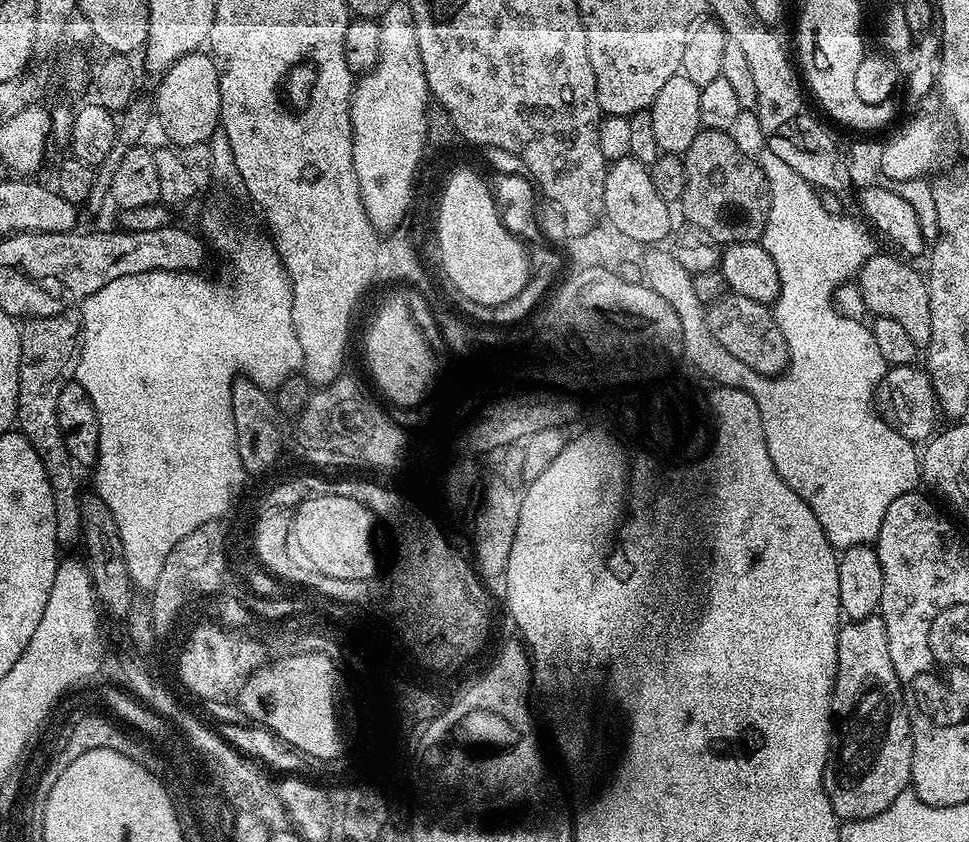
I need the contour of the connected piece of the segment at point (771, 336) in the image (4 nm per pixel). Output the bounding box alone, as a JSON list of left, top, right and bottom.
[706,291,788,376]

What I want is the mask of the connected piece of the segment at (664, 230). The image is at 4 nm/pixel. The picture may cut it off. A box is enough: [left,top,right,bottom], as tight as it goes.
[604,158,674,241]

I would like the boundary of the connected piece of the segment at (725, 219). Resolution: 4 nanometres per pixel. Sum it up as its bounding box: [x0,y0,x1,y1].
[682,130,772,246]

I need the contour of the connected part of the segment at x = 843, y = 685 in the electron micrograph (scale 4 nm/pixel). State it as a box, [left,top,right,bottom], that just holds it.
[824,615,914,822]

